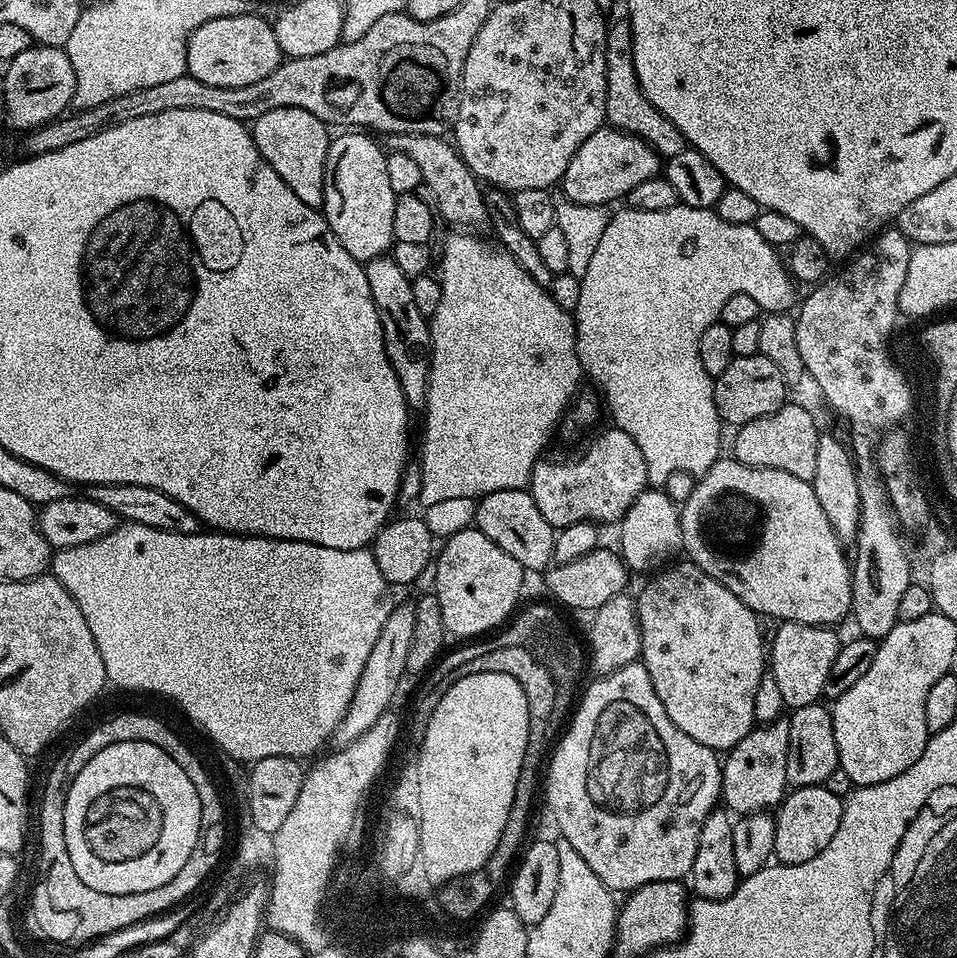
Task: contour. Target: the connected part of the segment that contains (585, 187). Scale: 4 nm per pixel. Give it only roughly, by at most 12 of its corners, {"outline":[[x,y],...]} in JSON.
{"outline":[[594,130],[570,158],[563,199],[623,201],[662,168],[645,140]]}

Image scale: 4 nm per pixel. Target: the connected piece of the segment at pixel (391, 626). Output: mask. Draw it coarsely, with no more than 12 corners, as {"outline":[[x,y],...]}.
{"outline":[[397,603],[331,738],[362,738],[393,707],[414,638],[415,603]]}

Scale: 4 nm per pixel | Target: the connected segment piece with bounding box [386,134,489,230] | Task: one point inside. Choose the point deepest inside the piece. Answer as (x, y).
(457, 194)

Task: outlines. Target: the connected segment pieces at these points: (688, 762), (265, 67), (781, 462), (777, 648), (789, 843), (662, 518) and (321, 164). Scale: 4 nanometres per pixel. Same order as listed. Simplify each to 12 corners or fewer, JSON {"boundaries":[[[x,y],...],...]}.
{"boundaries":[[[643,662],[596,678],[546,764],[613,893],[691,873],[717,749]],[[258,14],[214,18],[188,39],[187,75],[250,86],[282,63]],[[785,402],[735,429],[731,455],[811,481],[818,422]],[[783,621],[770,680],[785,709],[817,703],[842,645],[831,627]],[[815,784],[792,788],[775,813],[774,856],[818,858],[845,801]],[[645,489],[620,522],[631,571],[683,547],[679,505]],[[266,110],[250,131],[262,158],[323,209],[329,125]]]}

